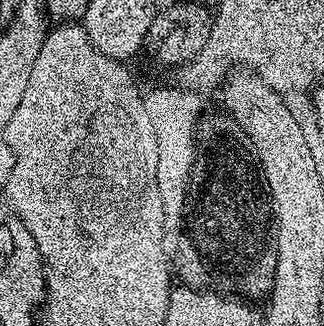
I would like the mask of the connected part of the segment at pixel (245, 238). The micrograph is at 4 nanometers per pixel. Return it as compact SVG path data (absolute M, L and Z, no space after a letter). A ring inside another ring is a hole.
M220 113L214 119L200 120L195 132L195 151L190 188L201 187L201 196L192 200L187 222L180 232L175 255L175 275L186 287L220 289L249 301L264 300L273 289L275 265L277 264L277 240L273 225L273 208L263 182L263 172L257 161L257 150L251 145L251 137L228 113Z

